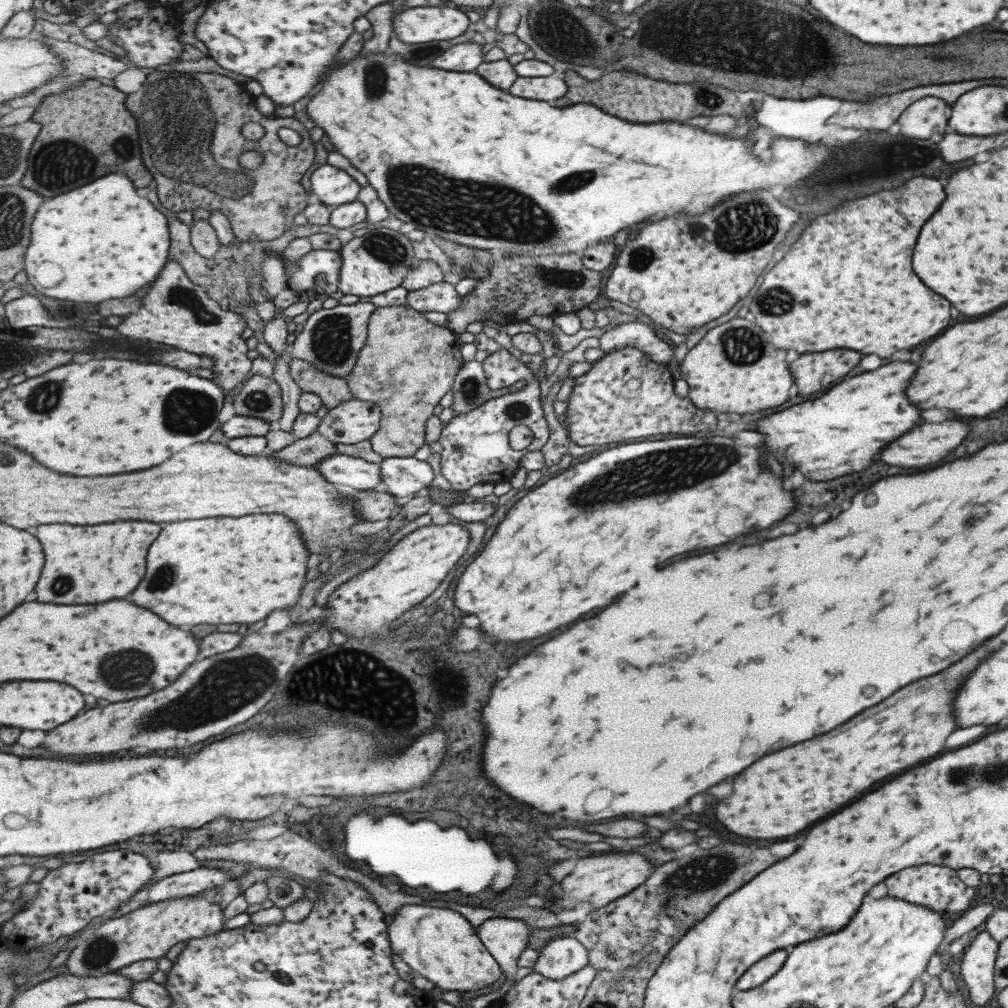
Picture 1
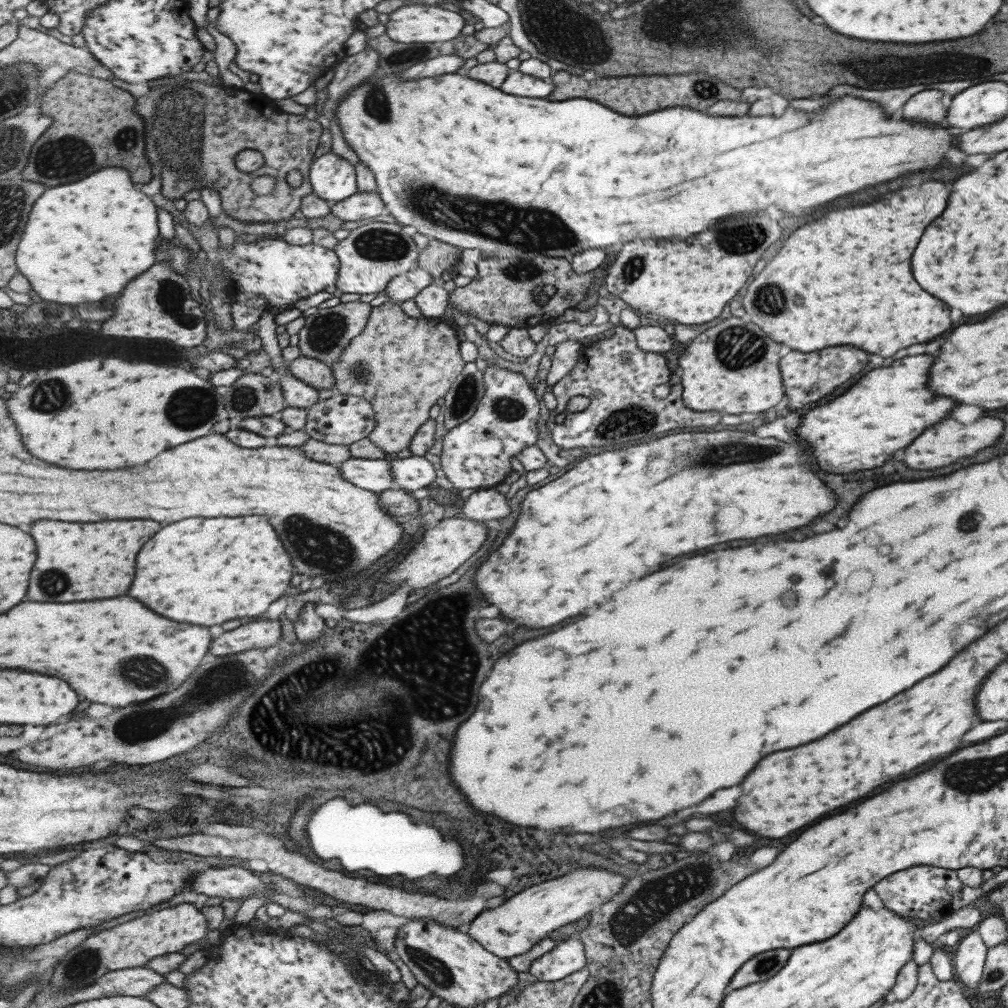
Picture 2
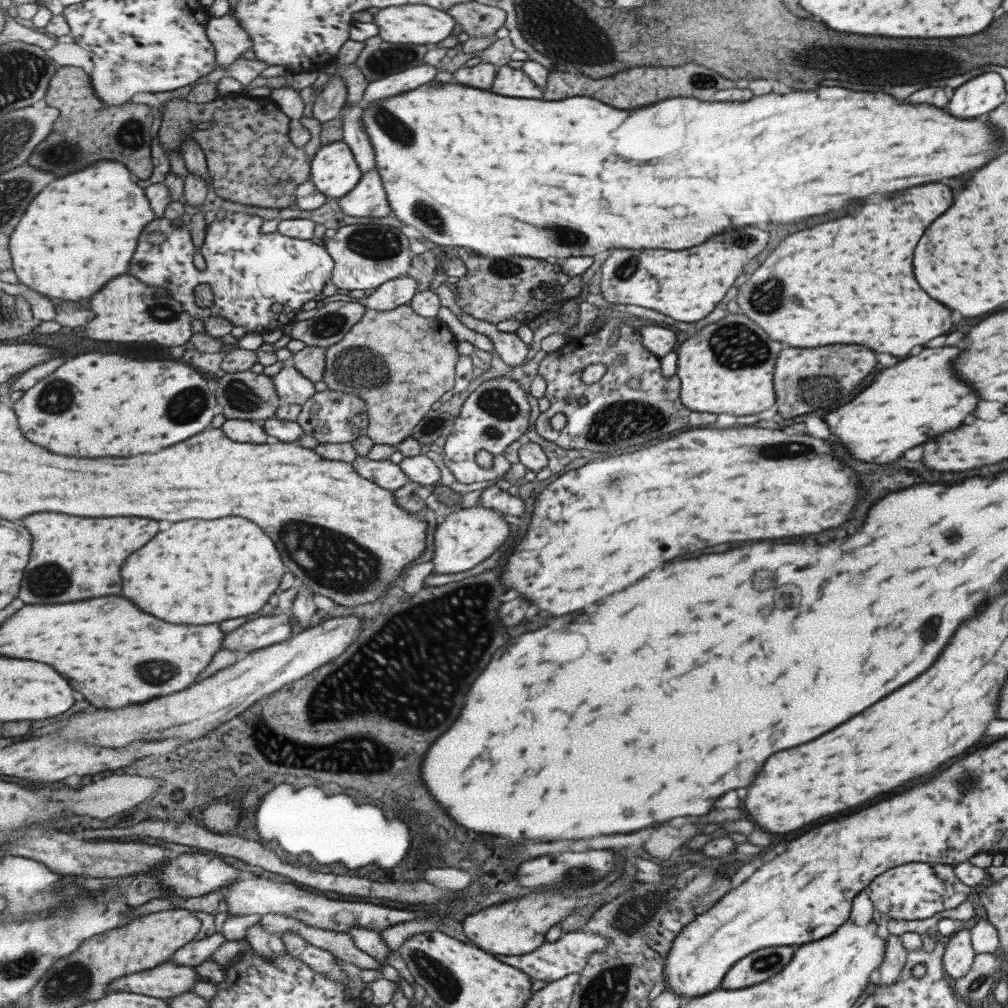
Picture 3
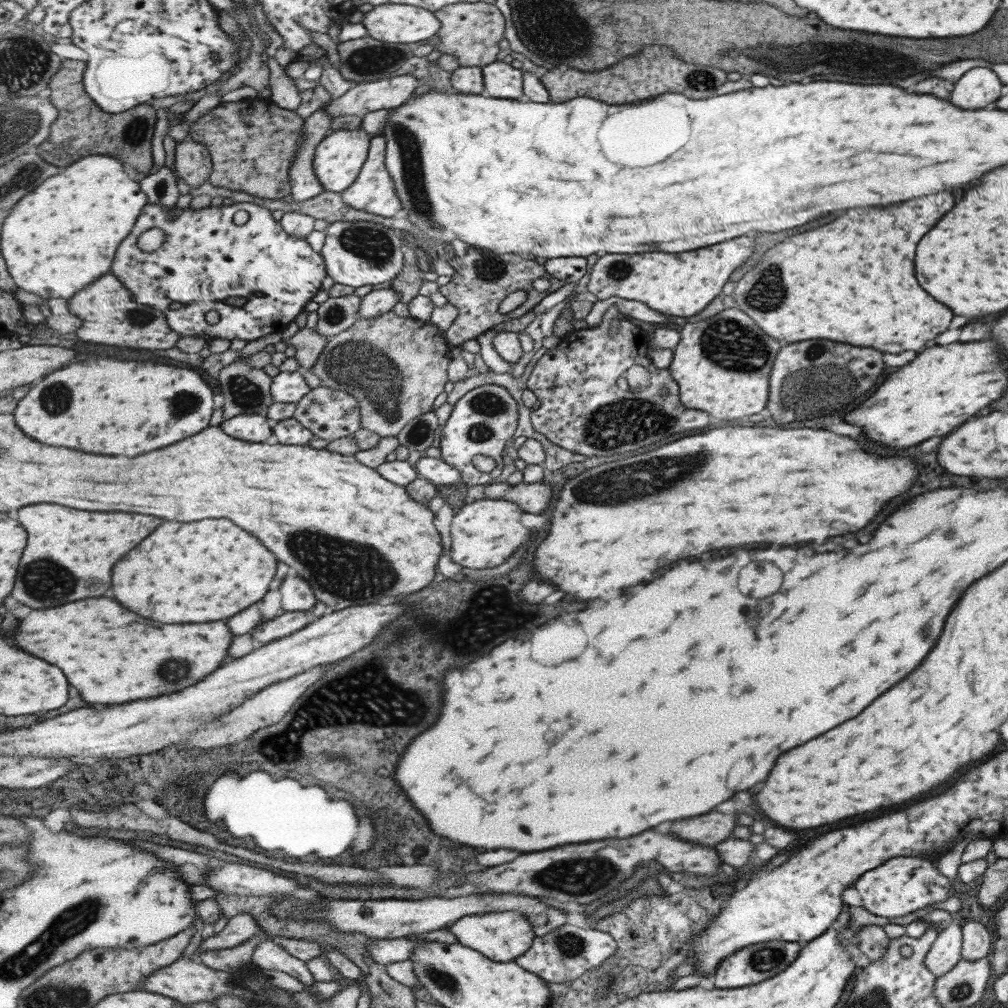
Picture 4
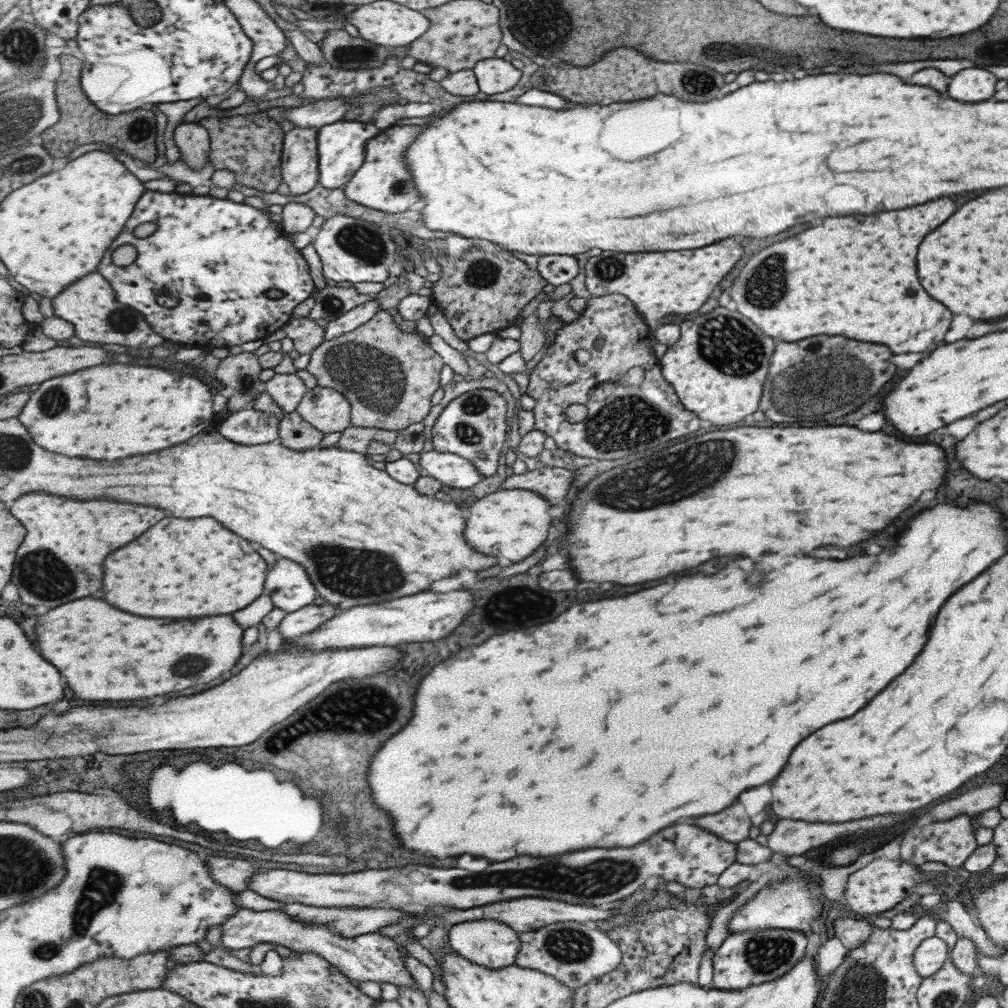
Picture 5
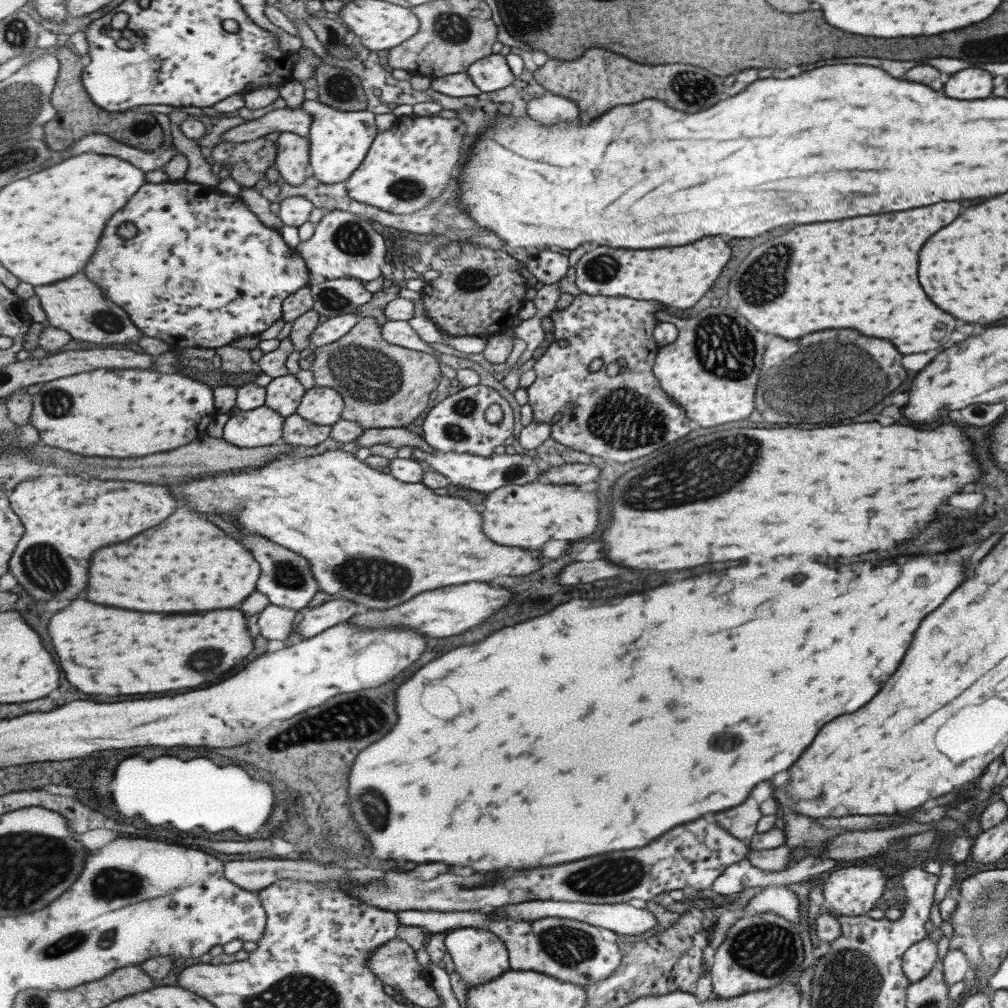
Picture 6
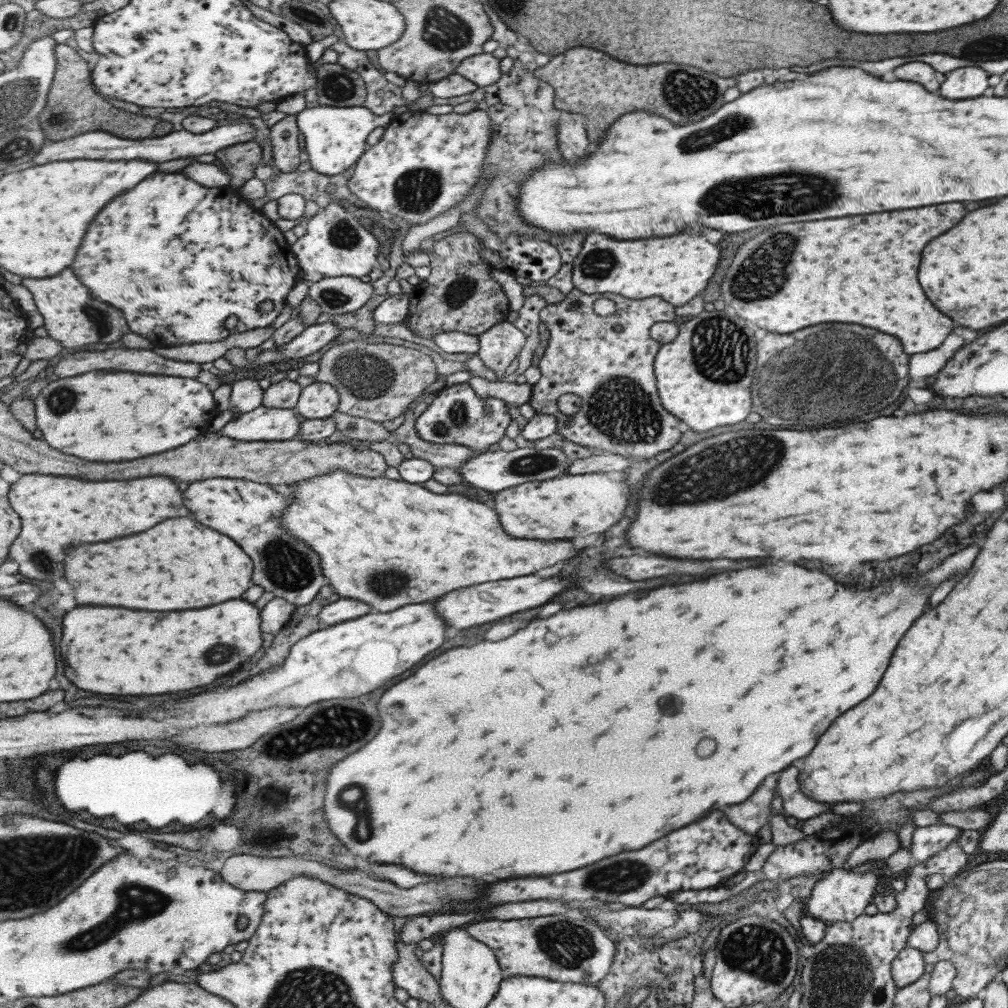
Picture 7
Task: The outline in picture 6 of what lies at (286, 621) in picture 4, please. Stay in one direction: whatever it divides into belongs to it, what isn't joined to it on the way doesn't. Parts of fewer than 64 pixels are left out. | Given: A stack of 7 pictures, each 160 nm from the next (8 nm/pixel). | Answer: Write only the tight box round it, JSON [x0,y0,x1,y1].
[295,599,363,639]

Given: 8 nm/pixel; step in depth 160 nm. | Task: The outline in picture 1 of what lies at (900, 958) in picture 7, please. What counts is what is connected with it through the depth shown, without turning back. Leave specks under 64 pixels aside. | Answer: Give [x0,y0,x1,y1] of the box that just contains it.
[958,931,999,1007]

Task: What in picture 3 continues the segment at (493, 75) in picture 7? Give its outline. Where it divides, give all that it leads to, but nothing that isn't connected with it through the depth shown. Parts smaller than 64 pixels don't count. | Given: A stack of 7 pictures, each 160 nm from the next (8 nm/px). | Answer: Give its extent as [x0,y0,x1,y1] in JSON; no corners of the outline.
[491,65,544,99]

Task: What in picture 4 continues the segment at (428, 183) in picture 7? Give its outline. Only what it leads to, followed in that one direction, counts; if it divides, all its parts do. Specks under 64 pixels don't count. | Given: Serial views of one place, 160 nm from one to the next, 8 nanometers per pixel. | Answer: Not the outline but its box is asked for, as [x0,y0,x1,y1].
[341,134,404,218]

